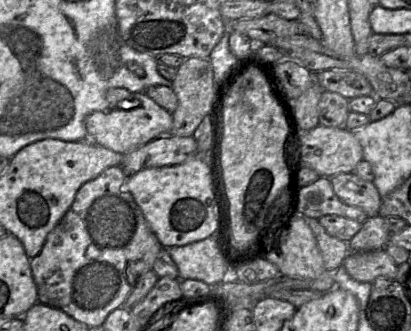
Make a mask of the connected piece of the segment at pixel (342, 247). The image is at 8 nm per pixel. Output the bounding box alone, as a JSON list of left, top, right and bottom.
[306,218,351,272]

